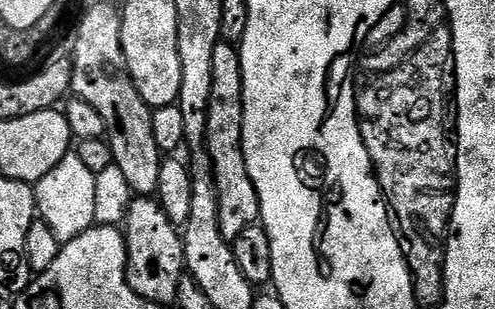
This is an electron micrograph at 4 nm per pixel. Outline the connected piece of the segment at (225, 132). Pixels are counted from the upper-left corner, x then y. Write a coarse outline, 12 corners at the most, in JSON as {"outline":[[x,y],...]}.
{"outline":[[213,48],[207,145],[221,236],[260,221],[239,51]]}

